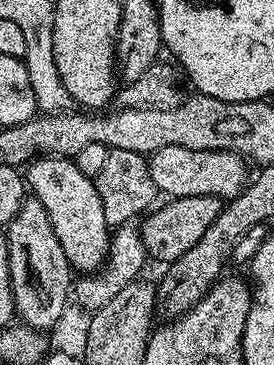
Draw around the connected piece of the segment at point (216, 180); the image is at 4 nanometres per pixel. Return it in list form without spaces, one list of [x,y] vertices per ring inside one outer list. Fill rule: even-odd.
[[[167,146],[152,153],[148,160],[153,183],[156,184],[161,194],[172,199],[176,197],[217,197],[221,201],[227,201],[242,192],[248,179],[248,173],[246,177],[247,164],[237,153],[196,151],[192,148]]]

